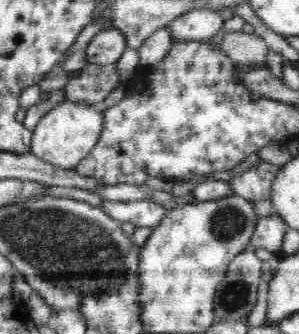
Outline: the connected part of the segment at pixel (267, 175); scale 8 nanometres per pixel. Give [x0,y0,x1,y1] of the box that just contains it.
[230,161,281,203]

